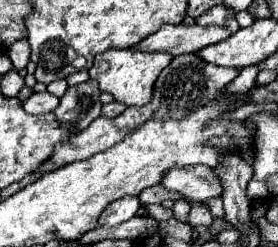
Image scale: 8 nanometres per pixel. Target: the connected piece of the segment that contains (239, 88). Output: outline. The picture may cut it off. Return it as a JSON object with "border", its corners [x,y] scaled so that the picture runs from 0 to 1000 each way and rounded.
{"border":[[[924,259],[896,267],[896,275],[874,275],[867,300],[845,316],[845,332],[813,348],[817,377],[871,381],[888,372],[888,364],[903,364],[917,348],[917,324],[924,324],[932,291],[939,291],[939,275]]]}

